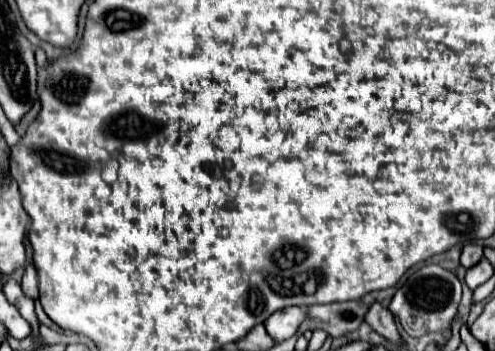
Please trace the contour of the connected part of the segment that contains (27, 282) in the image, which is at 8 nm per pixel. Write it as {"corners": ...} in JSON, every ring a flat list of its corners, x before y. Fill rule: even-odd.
{"corners":[[31,265,25,267,25,275,23,275,21,287,23,287,23,293,25,293,27,297,31,297,31,299,37,299,37,297,39,297,39,289,37,289,37,271,35,271,35,267,31,267]]}

